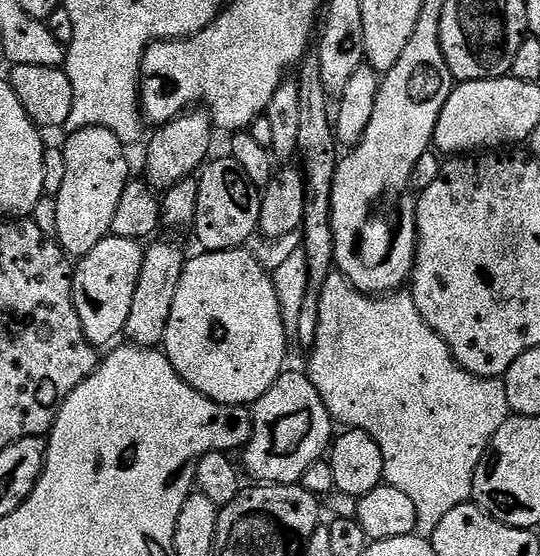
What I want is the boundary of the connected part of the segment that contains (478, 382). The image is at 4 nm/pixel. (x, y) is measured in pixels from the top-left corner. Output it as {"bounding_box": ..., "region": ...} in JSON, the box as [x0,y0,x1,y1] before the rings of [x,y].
{"bounding_box":[307,272,511,539],"region":[[[341,272],[329,274],[321,288],[319,331],[307,353],[307,376],[338,426],[363,431],[379,443],[379,451],[383,451],[384,484],[410,497],[417,516],[417,533],[429,539],[449,512],[472,498],[475,471],[495,431],[511,415],[507,391],[500,380],[476,377],[458,365],[447,343],[421,318],[408,292],[374,296],[374,315],[389,318],[381,325],[382,333],[365,333],[369,329],[369,301],[370,294],[358,291]]]}

